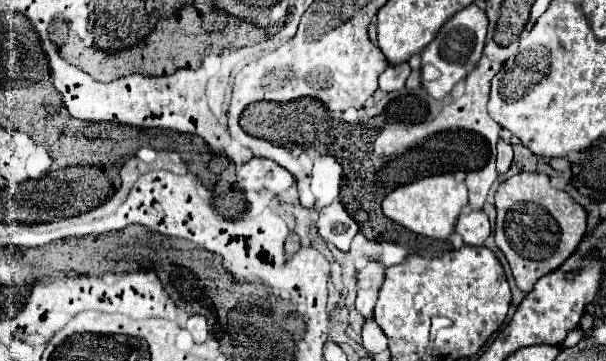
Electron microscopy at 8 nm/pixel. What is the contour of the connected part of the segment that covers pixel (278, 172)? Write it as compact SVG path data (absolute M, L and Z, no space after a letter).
M251 157L245 165L241 165L239 181L243 189L269 189L275 195L295 185L295 177L285 167L265 157Z

